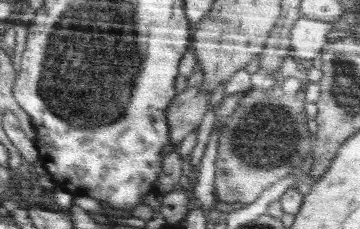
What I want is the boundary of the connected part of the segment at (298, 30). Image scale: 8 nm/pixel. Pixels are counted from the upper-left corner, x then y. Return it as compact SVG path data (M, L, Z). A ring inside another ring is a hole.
M300 16L291 30L291 48L295 48L295 58L311 61L318 56L330 43L327 34L333 32L333 23Z

